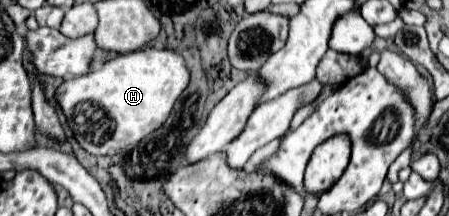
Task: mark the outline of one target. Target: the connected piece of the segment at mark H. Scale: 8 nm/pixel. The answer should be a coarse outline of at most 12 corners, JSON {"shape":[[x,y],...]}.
{"shape":[[147,47],[61,83],[77,143],[107,155],[157,131],[187,85]]}

